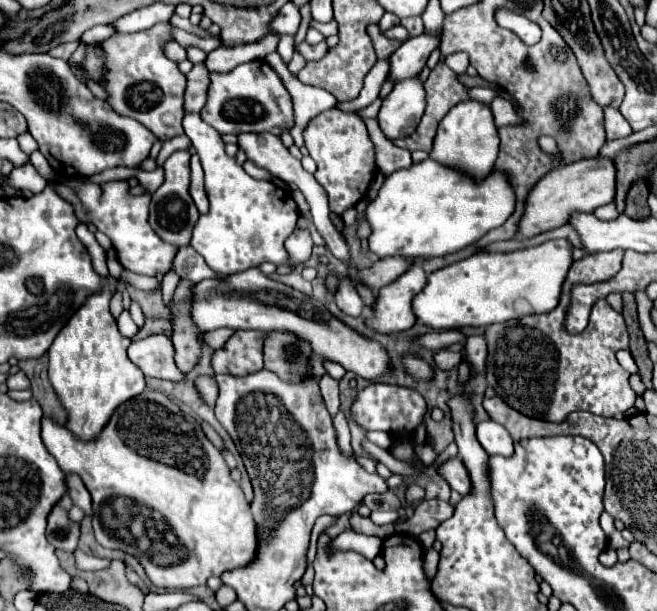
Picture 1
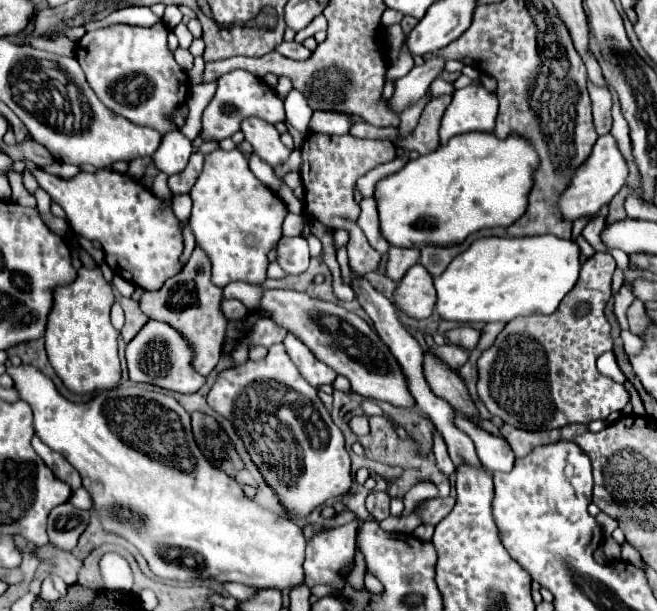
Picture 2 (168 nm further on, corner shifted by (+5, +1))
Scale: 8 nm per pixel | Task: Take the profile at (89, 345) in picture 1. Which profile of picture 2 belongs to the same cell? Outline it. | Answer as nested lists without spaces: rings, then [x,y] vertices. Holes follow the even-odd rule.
[[[81,266],[71,284],[55,288],[53,292],[53,308],[45,328],[45,348],[57,376],[77,394],[93,392],[97,388],[113,388],[121,378],[121,364],[117,356],[119,332],[109,320],[111,304],[113,290],[99,268]]]

